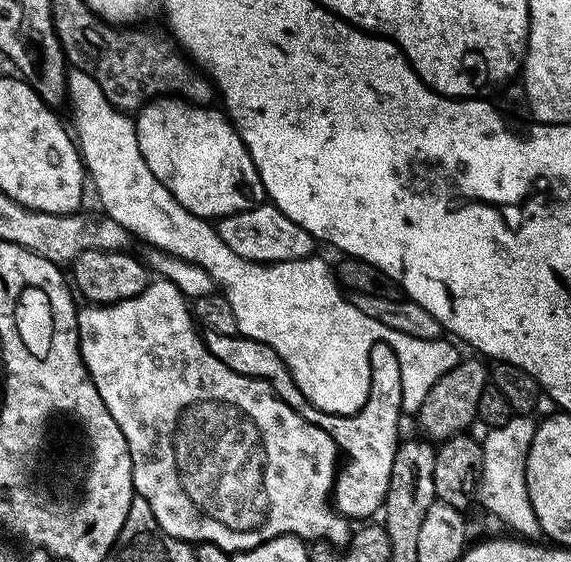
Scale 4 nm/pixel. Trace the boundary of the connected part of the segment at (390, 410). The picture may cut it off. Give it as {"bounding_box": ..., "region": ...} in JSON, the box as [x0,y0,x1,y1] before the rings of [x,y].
{"bounding_box":[203,331,404,522],"region":[[[205,331],[203,338],[210,354],[214,354],[218,362],[243,376],[265,380],[282,402],[286,402],[298,415],[306,418],[306,422],[326,430],[337,449],[343,455],[344,452],[348,455],[348,465],[345,468],[343,465],[342,474],[337,475],[334,489],[334,507],[341,516],[352,522],[364,522],[383,509],[386,490],[390,486],[390,470],[394,467],[394,454],[402,440],[400,416],[404,412],[402,370],[398,366],[398,358],[388,344],[376,344],[372,347],[372,377],[366,402],[354,414],[331,416],[328,412],[318,410],[304,397],[290,370],[270,346],[239,334],[223,336]]]}

